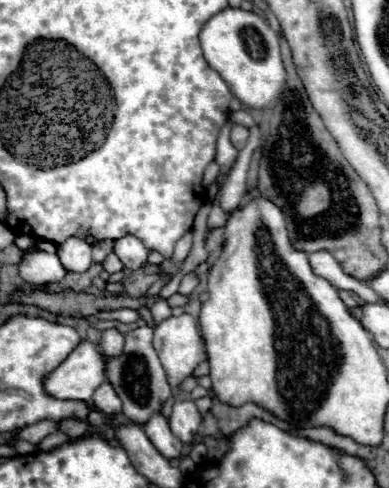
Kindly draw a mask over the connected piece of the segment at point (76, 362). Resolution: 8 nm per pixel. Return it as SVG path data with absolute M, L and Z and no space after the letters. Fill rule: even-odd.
M83 340L71 354L69 358L57 368L53 370L47 378L45 378L45 390L61 400L85 400L91 402L93 392L103 384L105 380L105 360L103 360L103 352L99 350L97 344Z

